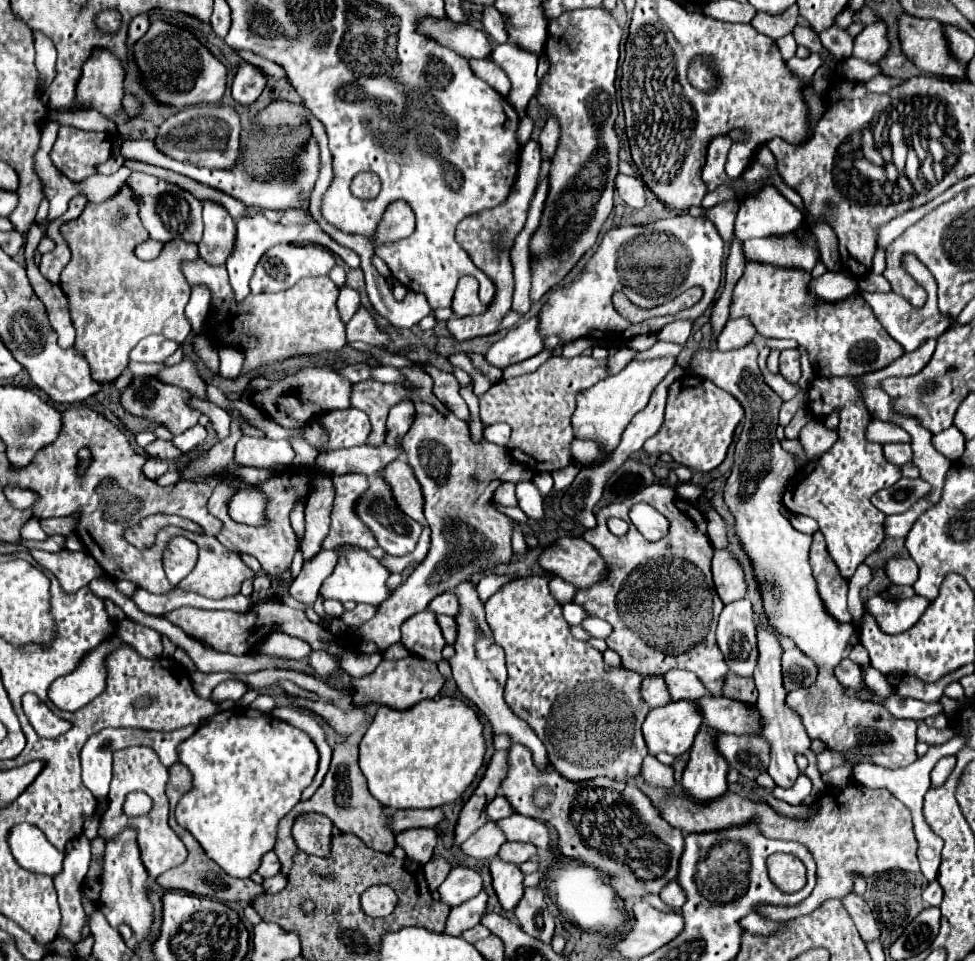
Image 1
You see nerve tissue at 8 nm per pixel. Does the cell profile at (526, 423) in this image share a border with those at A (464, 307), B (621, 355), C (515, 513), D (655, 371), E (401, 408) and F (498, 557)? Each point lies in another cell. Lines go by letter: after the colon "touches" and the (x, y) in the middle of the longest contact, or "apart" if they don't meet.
A: apart
B: touches (607, 366)
C: apart
D: touches (575, 403)
E: apart
F: touches (512, 456)

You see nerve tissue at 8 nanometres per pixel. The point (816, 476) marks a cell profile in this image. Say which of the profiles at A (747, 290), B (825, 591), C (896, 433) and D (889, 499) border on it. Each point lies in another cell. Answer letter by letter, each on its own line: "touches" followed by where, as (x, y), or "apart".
A: touches (837, 376)
B: touches (831, 557)
C: touches (867, 438)
D: touches (878, 491)

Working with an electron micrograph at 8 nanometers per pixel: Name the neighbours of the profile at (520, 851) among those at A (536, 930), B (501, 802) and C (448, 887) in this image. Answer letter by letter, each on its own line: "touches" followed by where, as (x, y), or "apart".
A: apart
B: apart
C: apart

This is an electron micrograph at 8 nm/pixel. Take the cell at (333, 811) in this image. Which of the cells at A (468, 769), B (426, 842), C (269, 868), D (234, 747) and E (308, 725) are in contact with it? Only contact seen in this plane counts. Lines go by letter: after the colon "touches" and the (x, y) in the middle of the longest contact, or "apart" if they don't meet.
A: touches (366, 778)
B: touches (400, 846)
C: touches (278, 860)
D: touches (278, 824)
E: touches (323, 779)

